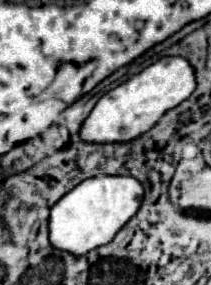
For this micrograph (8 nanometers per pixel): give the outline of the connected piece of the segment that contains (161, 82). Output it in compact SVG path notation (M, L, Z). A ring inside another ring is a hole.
M181 56L161 58L155 64L147 66L143 72L135 74L131 80L123 82L121 86L109 90L99 98L91 114L81 126L79 136L85 142L105 144L105 142L129 142L137 136L145 134L149 128L157 124L157 120L171 108L179 106L183 100L191 96L195 90L195 70L193 66Z

